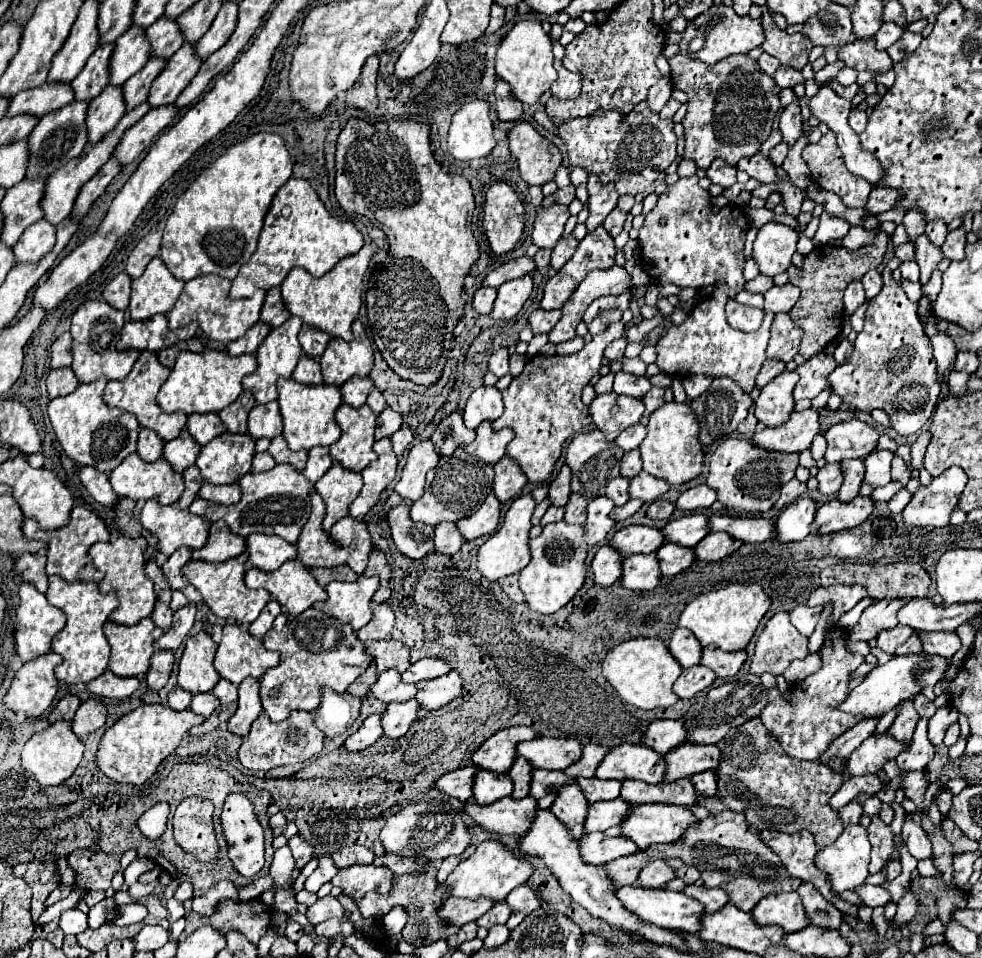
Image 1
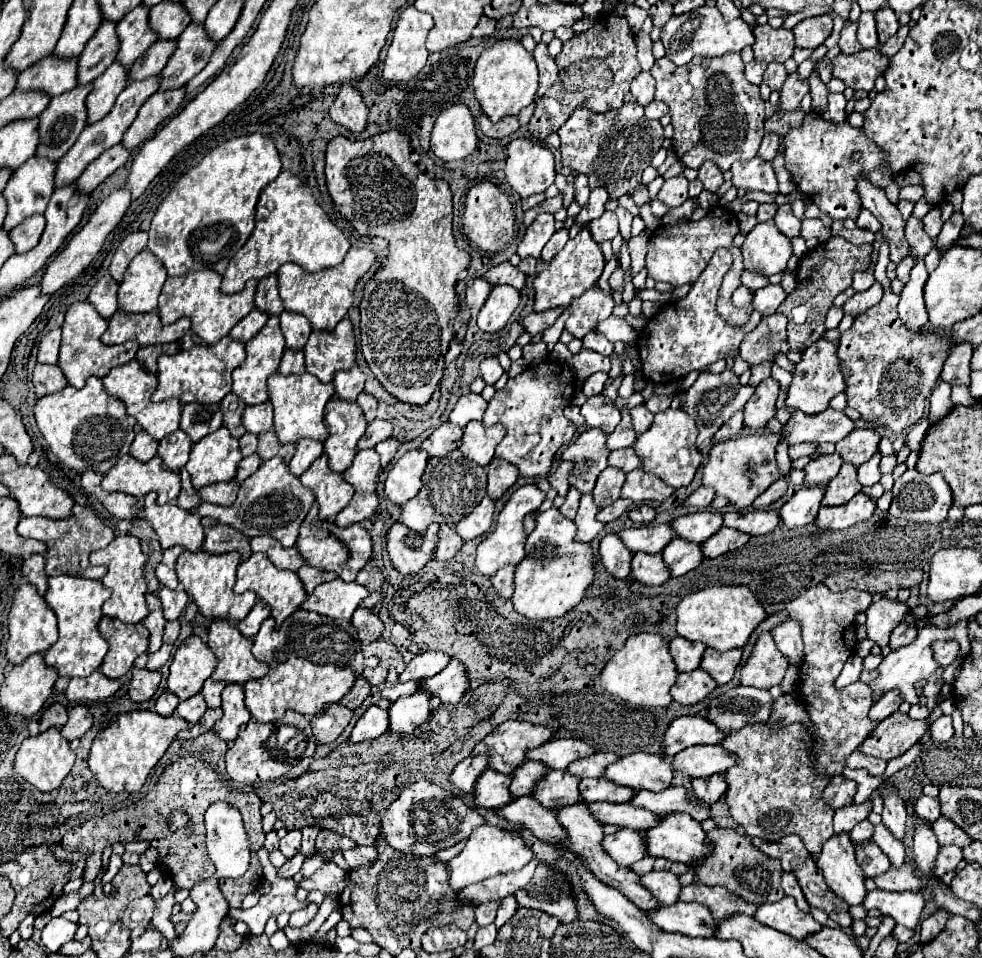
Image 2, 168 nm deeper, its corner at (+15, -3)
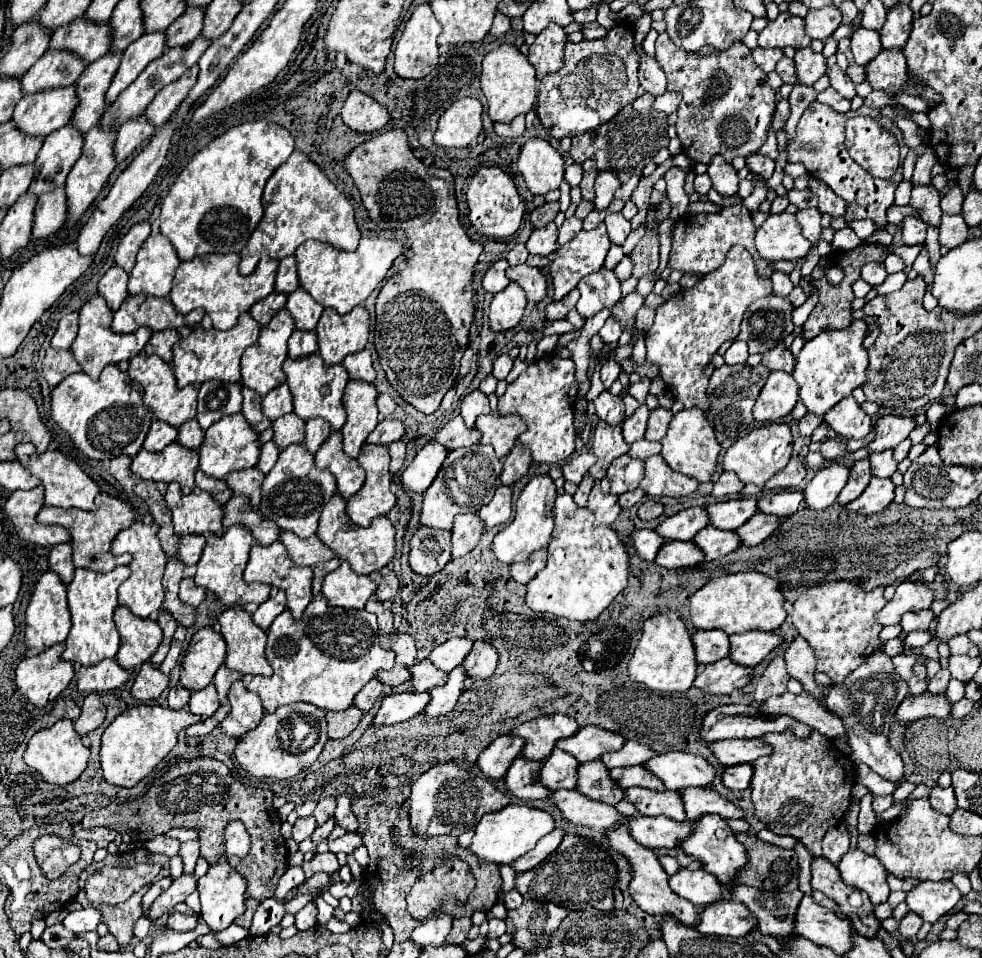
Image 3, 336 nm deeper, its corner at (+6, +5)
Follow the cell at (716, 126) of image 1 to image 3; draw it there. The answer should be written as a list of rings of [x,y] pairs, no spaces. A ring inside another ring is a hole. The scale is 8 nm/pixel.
[[[659,33],[655,59],[667,75],[667,89],[683,95],[675,129],[689,159],[709,163],[715,155],[723,155],[733,161],[735,157],[747,157],[765,143],[775,111],[775,91],[769,87],[767,75],[757,69],[749,47],[739,41],[725,51],[705,47],[689,53],[677,49],[667,33]]]

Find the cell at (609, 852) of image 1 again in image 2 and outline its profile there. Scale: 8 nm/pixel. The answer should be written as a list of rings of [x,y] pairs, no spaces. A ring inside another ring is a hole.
[[[620,829],[614,835],[602,839],[602,849],[608,853],[618,865],[632,865],[634,861],[646,855],[642,833],[634,829]]]

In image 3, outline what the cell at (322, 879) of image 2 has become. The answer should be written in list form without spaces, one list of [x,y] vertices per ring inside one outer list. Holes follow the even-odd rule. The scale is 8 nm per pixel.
[[[327,851],[327,853],[317,853],[315,857],[311,857],[309,861],[303,861],[303,871],[305,871],[305,877],[309,879],[313,873],[319,873],[319,871],[327,871],[329,875],[337,873],[339,871],[339,863],[337,863],[337,857],[335,853]]]

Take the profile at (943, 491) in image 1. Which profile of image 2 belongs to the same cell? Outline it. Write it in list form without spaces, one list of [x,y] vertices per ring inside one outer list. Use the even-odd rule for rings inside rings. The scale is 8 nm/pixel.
[[[908,469],[896,483],[894,483],[894,499],[888,509],[890,515],[894,517],[904,517],[916,523],[940,523],[946,519],[948,509],[952,507],[952,491],[944,477],[940,473],[934,475],[922,475],[916,469]]]

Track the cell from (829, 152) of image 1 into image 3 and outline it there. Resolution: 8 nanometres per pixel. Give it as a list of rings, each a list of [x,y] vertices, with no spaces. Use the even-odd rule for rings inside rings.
[[[815,101],[813,105],[809,105],[803,113],[803,117],[799,119],[797,123],[797,131],[795,131],[795,139],[787,143],[785,151],[787,151],[787,161],[789,163],[803,163],[805,169],[819,181],[827,183],[829,189],[839,195],[845,203],[847,203],[847,211],[845,211],[845,221],[851,223],[851,221],[857,221],[857,219],[871,219],[877,227],[877,231],[883,231],[887,227],[887,209],[893,205],[893,193],[895,189],[899,187],[899,183],[903,181],[902,165],[905,157],[908,154],[909,148],[905,139],[903,139],[903,133],[901,129],[895,125],[895,121],[887,119],[885,115],[881,115],[877,121],[889,129],[889,132],[896,136],[900,147],[900,165],[891,179],[875,179],[875,177],[869,177],[869,173],[859,167],[847,153],[845,145],[843,145],[843,139],[845,139],[845,133],[843,133],[843,127],[845,127],[845,121],[847,121],[849,113],[847,115],[841,115],[837,113],[835,109],[831,109],[829,105],[823,105],[819,101]]]

